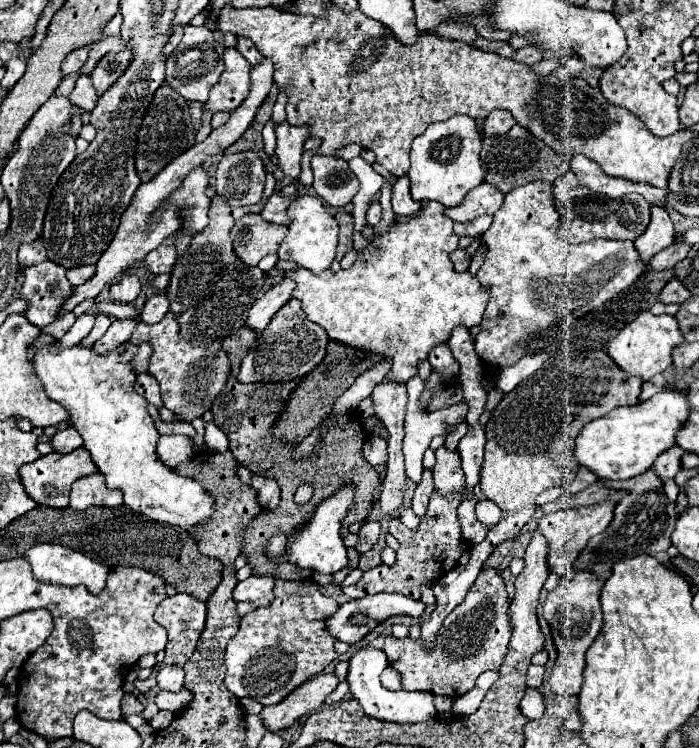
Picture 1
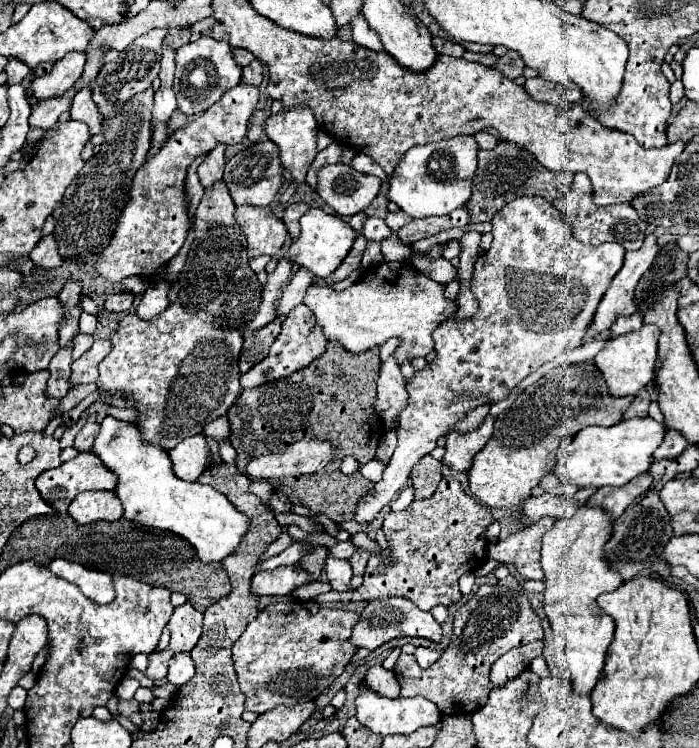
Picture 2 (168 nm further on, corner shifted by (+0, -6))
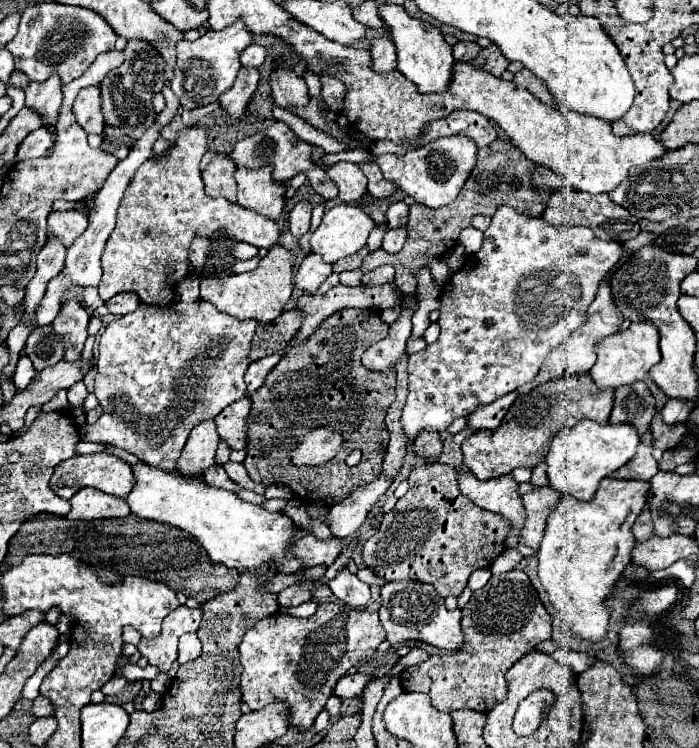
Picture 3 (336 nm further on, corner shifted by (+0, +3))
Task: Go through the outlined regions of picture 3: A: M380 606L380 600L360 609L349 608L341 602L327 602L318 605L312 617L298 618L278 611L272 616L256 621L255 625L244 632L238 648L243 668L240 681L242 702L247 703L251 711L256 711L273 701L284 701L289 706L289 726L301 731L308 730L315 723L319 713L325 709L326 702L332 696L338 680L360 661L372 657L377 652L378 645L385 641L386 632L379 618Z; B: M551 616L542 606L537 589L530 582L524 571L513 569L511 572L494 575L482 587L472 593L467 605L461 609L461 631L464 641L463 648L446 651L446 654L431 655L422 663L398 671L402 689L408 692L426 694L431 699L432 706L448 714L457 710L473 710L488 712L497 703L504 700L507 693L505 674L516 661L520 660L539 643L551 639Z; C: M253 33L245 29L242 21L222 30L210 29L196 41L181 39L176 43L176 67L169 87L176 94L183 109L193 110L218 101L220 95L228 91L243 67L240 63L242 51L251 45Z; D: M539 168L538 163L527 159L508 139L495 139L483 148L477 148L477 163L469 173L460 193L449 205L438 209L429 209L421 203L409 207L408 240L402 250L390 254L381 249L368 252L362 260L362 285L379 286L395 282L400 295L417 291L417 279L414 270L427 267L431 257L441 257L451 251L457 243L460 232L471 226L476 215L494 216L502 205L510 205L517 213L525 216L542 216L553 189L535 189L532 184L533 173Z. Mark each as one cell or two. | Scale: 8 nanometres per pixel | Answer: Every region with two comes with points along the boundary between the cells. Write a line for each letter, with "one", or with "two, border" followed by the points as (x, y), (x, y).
A: one
B: one
C: one
D: two, border (363, 273), (381, 264), (389, 263), (394, 268), (395, 281)

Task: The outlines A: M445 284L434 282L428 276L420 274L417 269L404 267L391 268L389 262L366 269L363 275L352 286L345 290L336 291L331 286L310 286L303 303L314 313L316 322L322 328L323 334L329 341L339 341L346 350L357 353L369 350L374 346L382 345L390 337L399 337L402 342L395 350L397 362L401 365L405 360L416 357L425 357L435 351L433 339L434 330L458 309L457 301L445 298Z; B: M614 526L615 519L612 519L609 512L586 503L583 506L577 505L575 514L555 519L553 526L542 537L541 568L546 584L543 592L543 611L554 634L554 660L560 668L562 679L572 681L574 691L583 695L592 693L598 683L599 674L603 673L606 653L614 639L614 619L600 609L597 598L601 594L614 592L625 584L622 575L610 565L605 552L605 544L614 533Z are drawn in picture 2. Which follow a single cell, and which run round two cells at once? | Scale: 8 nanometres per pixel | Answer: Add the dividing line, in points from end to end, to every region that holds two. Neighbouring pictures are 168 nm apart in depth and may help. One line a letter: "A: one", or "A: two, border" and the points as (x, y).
A: one
B: one

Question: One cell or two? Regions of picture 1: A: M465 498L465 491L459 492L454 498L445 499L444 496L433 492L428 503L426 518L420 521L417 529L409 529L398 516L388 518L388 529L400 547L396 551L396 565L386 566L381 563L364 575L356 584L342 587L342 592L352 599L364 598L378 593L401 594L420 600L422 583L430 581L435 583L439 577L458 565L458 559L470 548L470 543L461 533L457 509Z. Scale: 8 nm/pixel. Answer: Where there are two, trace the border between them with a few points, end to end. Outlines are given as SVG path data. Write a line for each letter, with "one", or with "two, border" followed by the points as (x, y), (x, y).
A: one

